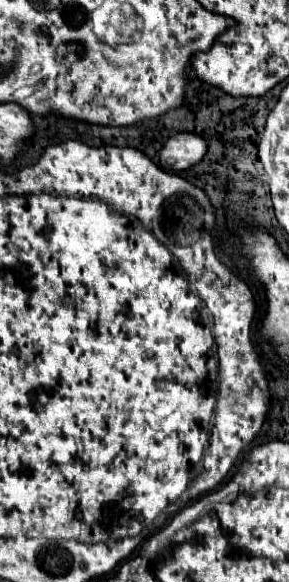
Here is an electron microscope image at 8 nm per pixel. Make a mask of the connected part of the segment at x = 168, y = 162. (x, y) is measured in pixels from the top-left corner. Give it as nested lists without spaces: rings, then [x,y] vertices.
[[[192,132],[174,134],[160,152],[160,166],[166,170],[186,170],[202,162],[208,152],[208,142]]]

